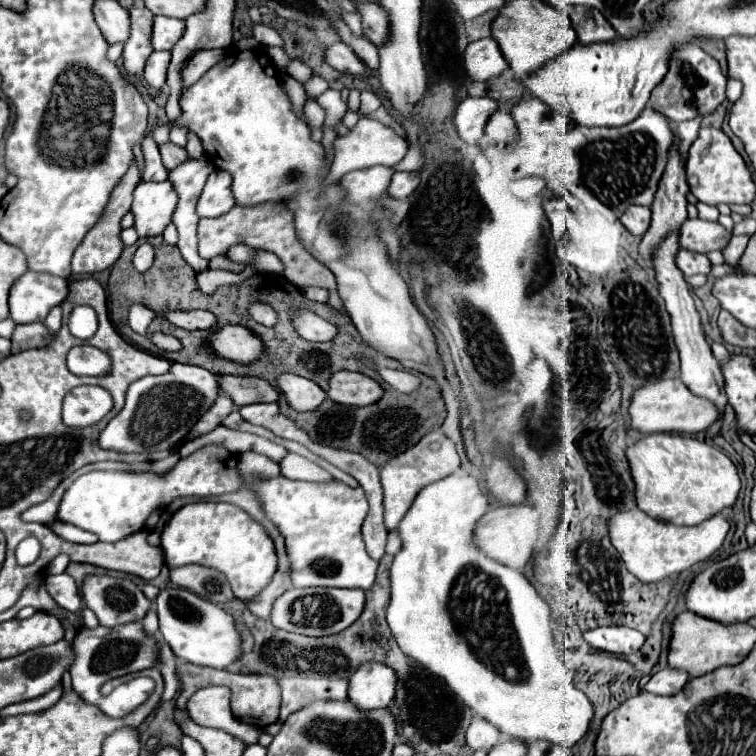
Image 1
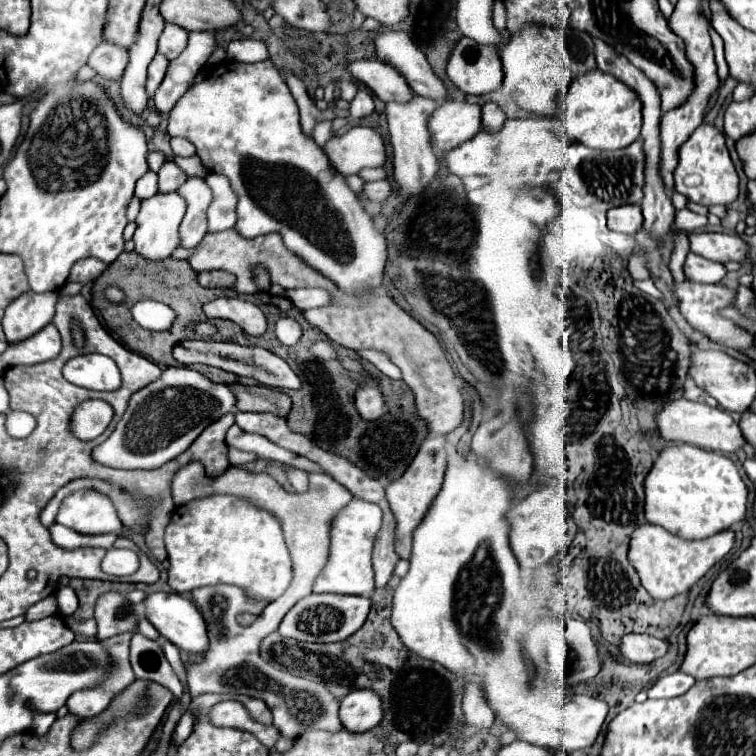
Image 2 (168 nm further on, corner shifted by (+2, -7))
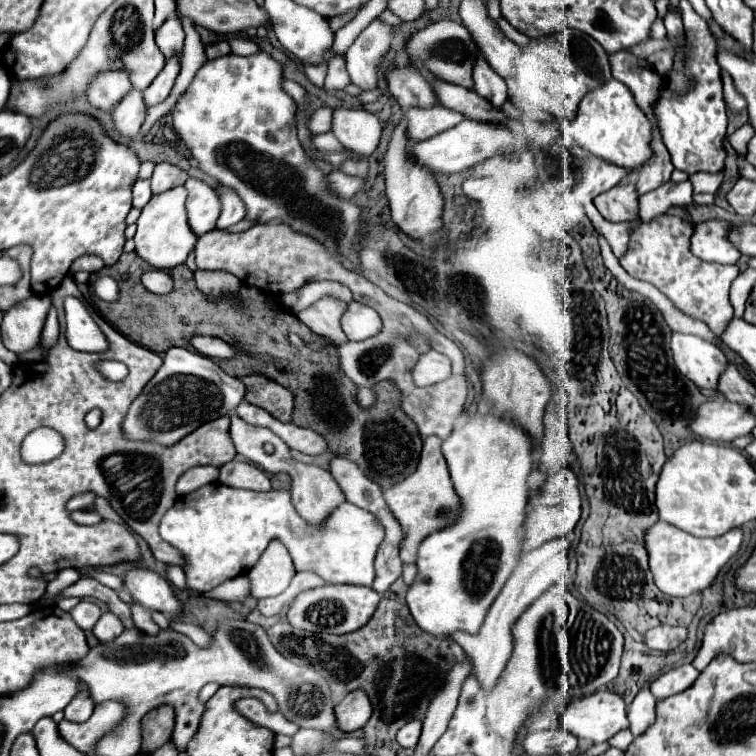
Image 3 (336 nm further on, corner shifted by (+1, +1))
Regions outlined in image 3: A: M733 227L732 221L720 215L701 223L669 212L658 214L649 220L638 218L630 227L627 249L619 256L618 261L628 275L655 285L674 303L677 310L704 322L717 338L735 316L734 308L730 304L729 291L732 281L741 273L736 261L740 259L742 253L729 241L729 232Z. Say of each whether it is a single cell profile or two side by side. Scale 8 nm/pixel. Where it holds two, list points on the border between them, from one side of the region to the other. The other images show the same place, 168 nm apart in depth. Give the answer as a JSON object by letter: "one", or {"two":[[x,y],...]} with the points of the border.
{"A":{"two":[[696,223],[690,237],[691,252],[707,261],[735,264]]}}

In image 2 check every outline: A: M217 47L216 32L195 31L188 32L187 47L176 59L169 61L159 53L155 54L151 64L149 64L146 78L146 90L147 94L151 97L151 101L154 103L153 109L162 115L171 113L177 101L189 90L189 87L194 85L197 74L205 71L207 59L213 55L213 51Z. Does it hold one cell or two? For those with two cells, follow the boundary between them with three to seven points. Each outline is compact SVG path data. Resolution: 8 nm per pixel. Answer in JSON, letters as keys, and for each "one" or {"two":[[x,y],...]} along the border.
{"A":{"two":[[170,61],[166,66],[160,85],[151,97]]}}

